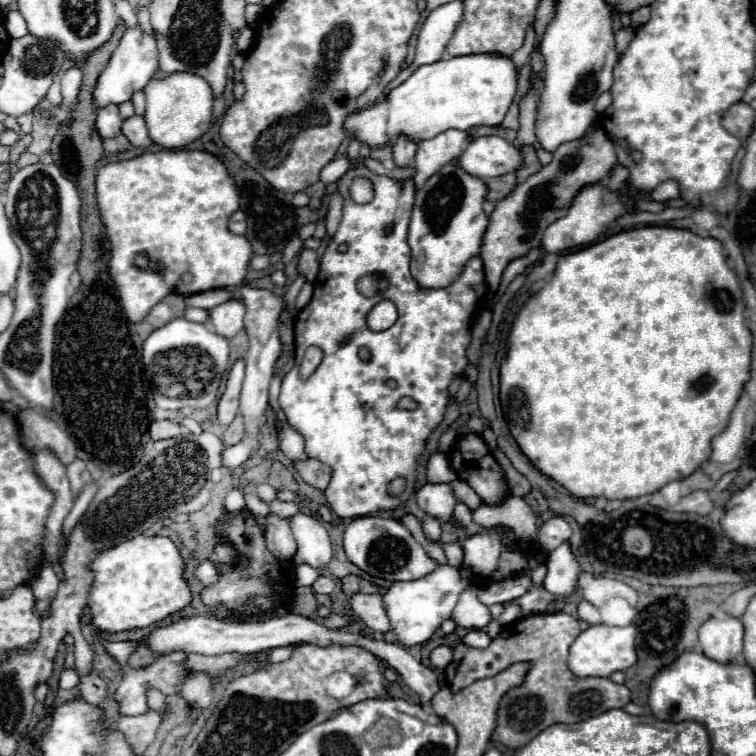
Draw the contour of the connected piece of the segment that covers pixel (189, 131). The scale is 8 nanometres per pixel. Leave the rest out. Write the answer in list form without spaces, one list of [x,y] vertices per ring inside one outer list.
[[[170,73],[160,79],[152,79],[144,87],[146,111],[144,121],[148,127],[148,137],[152,143],[164,149],[182,149],[202,137],[212,125],[214,93],[202,77],[194,73]]]

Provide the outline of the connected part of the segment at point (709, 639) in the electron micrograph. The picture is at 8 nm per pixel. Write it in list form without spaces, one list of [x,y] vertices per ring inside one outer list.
[[[708,619],[700,627],[700,647],[702,653],[720,663],[740,663],[742,661],[742,635],[744,625],[740,619]]]

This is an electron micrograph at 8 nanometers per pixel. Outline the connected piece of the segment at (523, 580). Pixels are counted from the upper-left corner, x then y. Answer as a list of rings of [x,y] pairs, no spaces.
[[[528,575],[492,581],[492,583],[488,583],[488,587],[480,589],[480,601],[486,605],[506,603],[506,601],[522,597],[526,591],[530,591],[530,587],[532,587],[532,579]]]

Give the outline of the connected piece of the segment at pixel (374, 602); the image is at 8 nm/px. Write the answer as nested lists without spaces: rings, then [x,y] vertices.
[[[356,593],[352,599],[352,613],[354,617],[360,617],[368,629],[386,633],[390,631],[390,621],[382,603],[382,595],[362,595]]]

